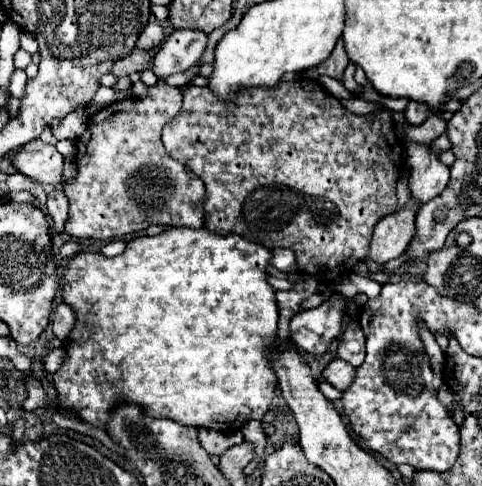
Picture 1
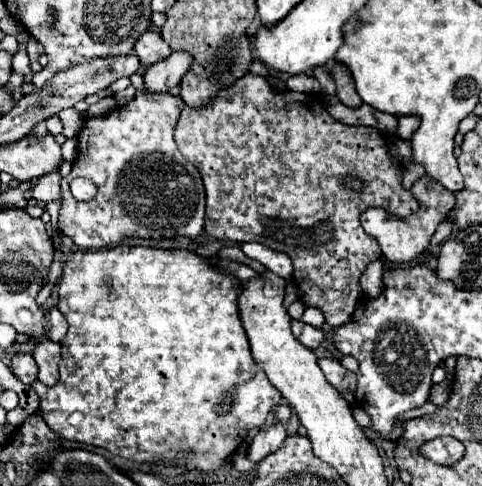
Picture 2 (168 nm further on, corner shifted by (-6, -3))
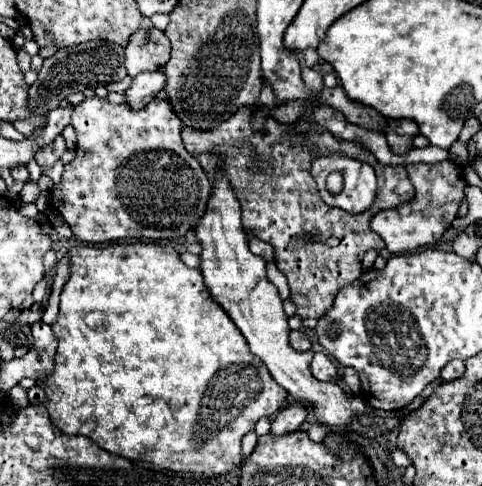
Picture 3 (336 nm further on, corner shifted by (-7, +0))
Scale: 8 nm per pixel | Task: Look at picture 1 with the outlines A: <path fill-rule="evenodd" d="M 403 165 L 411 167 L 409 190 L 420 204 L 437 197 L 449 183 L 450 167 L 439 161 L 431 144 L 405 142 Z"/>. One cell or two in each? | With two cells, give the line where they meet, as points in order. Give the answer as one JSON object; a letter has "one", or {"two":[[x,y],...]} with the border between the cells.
{"A":"one"}

